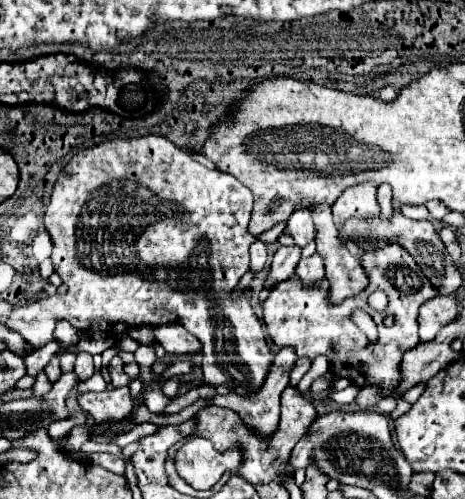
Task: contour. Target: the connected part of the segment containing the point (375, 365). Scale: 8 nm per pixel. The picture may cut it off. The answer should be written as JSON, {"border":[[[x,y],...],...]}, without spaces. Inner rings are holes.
{"border":[[[398,244],[364,250],[360,262],[368,276],[368,286],[362,290],[362,294],[346,298],[342,304],[332,304],[328,300],[330,284],[326,278],[318,286],[302,286],[302,280],[294,274],[270,292],[268,300],[264,302],[264,322],[278,348],[290,346],[296,350],[298,358],[306,356],[310,360],[314,360],[318,354],[324,354],[334,376],[348,378],[358,388],[374,386],[378,388],[378,394],[400,400],[402,394],[398,394],[398,382],[402,382],[402,374],[398,374],[398,362],[402,362],[402,354],[406,350],[418,346],[418,310],[426,300],[438,296],[438,290],[430,286],[414,258]],[[374,290],[388,294],[388,312],[396,314],[392,328],[382,324],[382,312],[372,312],[368,306],[368,294]],[[354,310],[364,310],[372,316],[380,332],[378,344],[370,344],[366,334],[352,322]]]}

